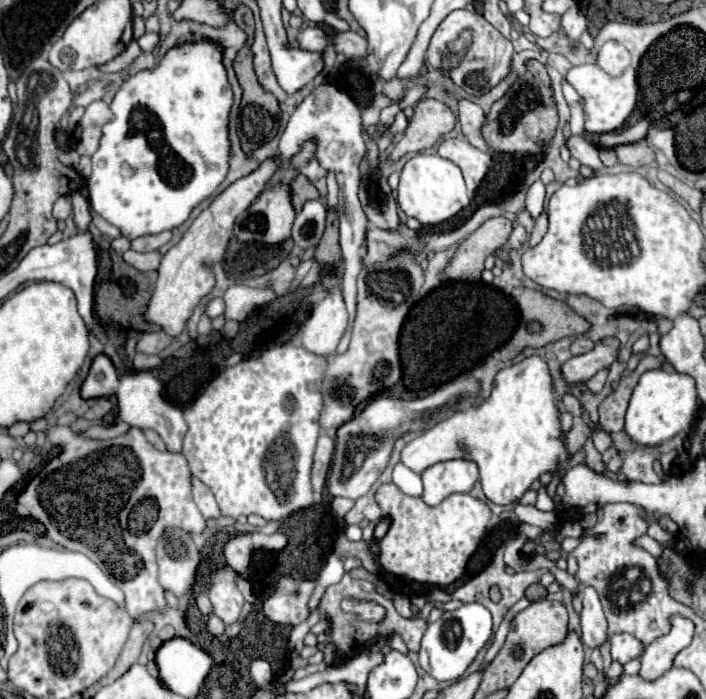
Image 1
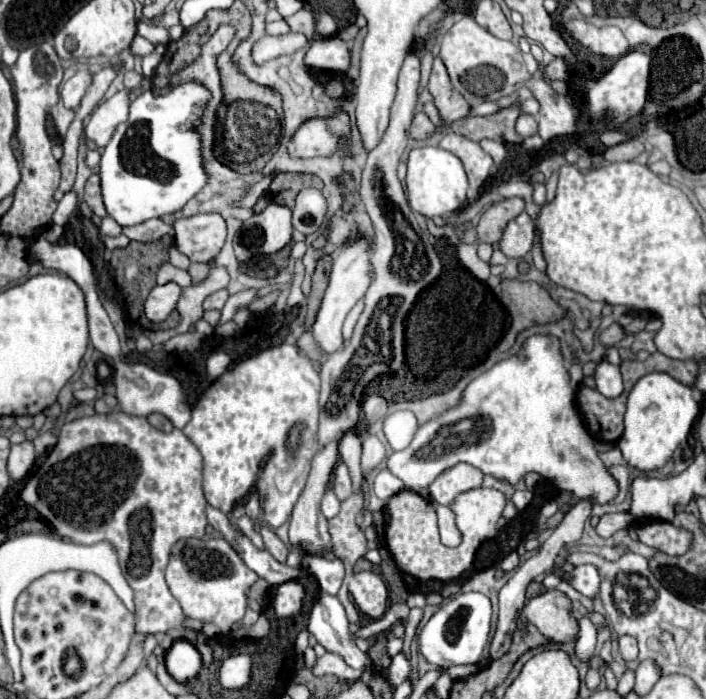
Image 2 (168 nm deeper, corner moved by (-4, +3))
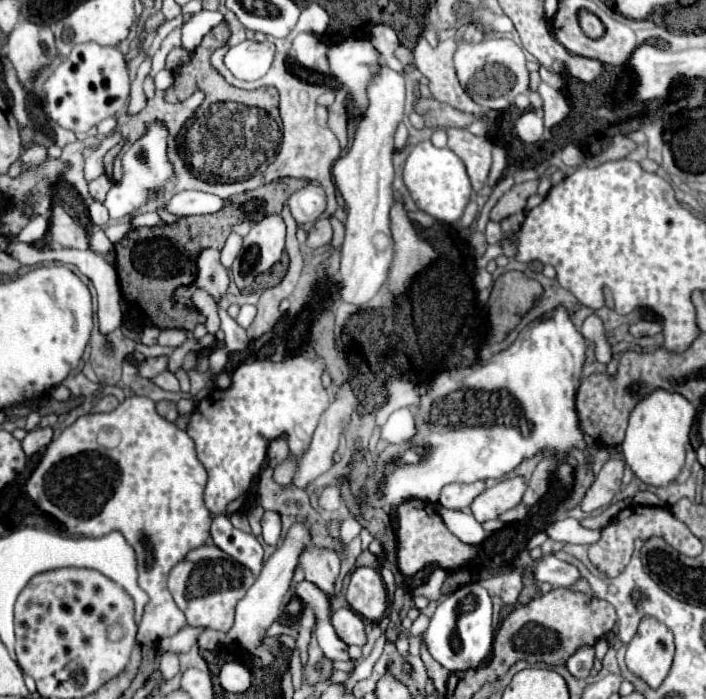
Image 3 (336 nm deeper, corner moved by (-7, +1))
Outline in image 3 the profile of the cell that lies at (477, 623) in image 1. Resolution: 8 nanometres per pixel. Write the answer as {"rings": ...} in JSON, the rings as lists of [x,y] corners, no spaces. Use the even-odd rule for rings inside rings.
{"rings":[[[480,583],[462,585],[458,591],[448,595],[430,619],[430,627],[424,633],[430,655],[448,671],[466,671],[478,667],[492,649],[492,601],[488,591]]]}

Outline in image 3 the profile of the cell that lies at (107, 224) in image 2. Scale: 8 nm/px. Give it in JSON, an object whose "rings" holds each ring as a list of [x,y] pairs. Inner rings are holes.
{"rings":[[[92,201],[90,207],[88,207],[88,211],[90,211],[92,223],[96,223],[100,227],[104,227],[108,223],[108,211],[106,211],[106,207],[100,201]]]}

